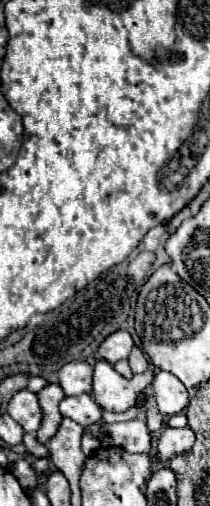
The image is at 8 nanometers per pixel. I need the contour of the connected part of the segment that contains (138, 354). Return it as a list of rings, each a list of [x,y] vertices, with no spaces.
[[[134,348],[134,350],[132,350],[128,362],[130,362],[130,368],[132,368],[134,374],[142,374],[142,372],[148,368],[148,360],[144,358],[144,352],[142,352],[140,348]]]

